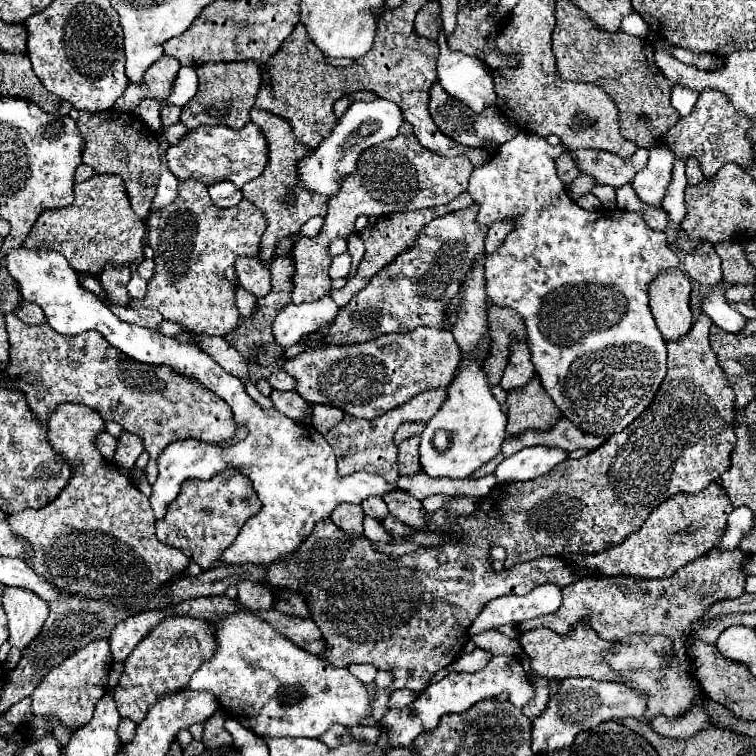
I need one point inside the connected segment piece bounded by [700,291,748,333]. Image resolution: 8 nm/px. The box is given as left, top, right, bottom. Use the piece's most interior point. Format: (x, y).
(715, 306)

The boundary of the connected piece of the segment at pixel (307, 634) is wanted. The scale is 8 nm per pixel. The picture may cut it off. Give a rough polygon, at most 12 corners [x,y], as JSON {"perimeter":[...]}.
{"perimeter":[[276,609],[256,613],[290,641],[314,655],[326,653],[326,641],[312,619]]}

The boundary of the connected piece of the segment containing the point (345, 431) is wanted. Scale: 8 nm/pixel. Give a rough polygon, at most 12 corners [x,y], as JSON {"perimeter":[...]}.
{"perimeter":[[444,389],[368,421],[352,415],[324,439],[338,473],[366,471],[396,483],[402,423],[424,421],[440,409]]}

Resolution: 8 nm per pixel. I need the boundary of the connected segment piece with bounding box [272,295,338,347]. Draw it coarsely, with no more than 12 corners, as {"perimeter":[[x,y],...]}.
{"perimeter":[[328,295],[286,305],[272,323],[276,345],[330,323],[338,305]]}

